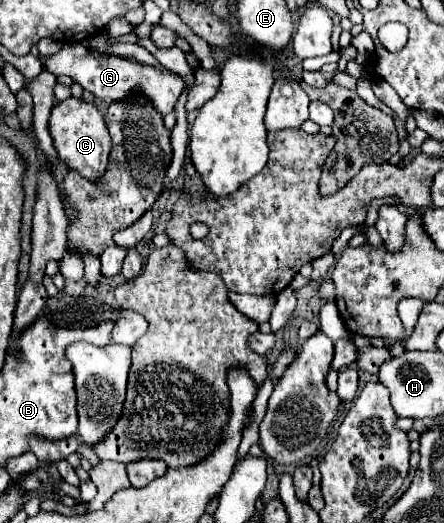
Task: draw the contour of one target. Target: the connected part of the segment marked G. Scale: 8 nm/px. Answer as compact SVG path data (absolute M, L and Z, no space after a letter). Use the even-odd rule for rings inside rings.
M81 43L63 45L55 55L43 57L43 67L57 77L59 75L73 77L75 83L79 83L83 89L89 89L95 97L105 99L107 103L117 101L117 99L127 99L131 93L141 93L157 107L157 111L161 115L167 115L173 109L173 105L177 103L177 99L185 87L181 75L177 75L177 73L157 71L149 65L137 63L133 59L121 59L115 55L103 57L103 53L93 53L87 47L83 47Z

